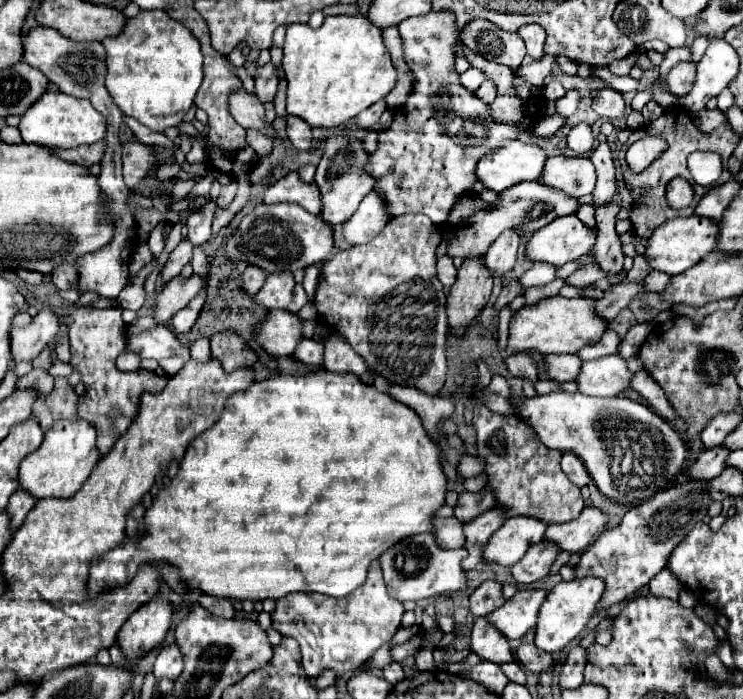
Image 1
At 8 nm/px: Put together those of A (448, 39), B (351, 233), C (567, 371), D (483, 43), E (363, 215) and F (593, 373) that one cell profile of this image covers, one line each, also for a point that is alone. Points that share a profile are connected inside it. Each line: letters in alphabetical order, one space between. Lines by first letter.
A
B E
C
D
F

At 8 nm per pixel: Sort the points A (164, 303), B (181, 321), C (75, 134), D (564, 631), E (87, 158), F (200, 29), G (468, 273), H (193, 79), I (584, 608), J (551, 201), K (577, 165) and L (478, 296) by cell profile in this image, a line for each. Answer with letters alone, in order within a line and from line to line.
A
B
C
D I
E
F
G L
H
J
K

